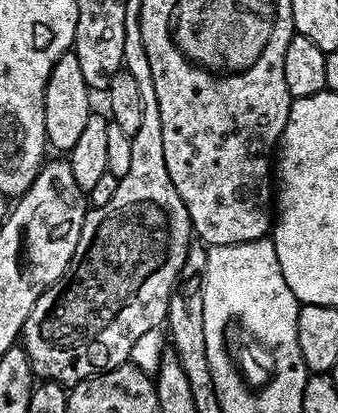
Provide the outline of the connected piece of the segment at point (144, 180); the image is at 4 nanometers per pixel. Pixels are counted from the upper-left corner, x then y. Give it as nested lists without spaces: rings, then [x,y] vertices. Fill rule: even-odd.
[[[126,21],[123,66],[141,85],[139,100],[143,103],[139,129],[131,135],[131,164],[127,168],[127,176],[117,180],[115,196],[111,196],[108,204],[94,206],[86,213],[71,264],[63,276],[59,276],[59,280],[55,280],[55,284],[51,284],[51,288],[35,300],[35,308],[31,308],[31,316],[27,316],[19,339],[34,375],[46,382],[59,382],[66,388],[72,388],[94,374],[104,374],[106,370],[126,365],[133,357],[135,340],[157,330],[160,322],[162,325],[168,319],[169,297],[194,237],[187,208],[179,192],[175,192],[175,184],[171,184],[171,172],[167,172],[167,160],[163,156],[163,120],[159,120],[159,104],[155,84],[151,80],[147,48],[143,48],[140,21]]]

